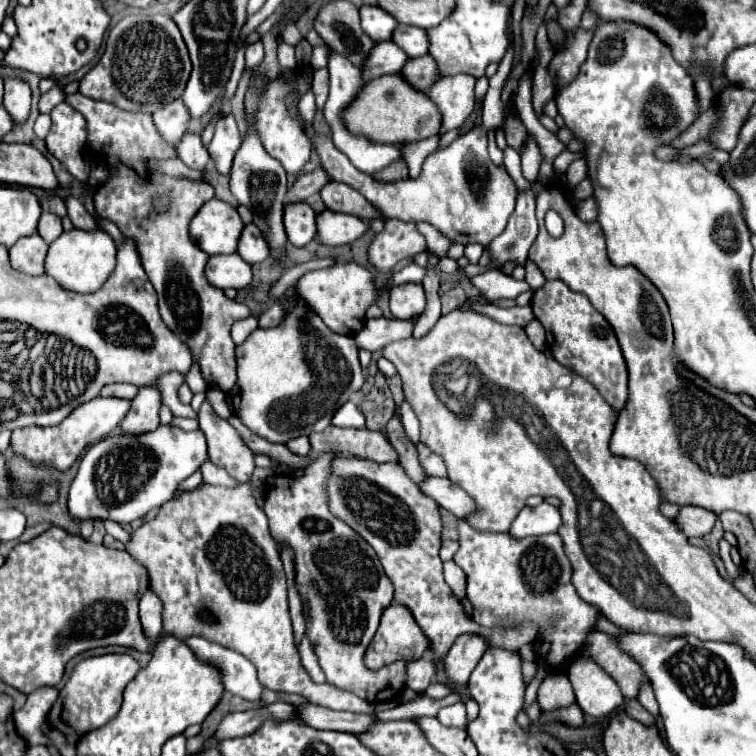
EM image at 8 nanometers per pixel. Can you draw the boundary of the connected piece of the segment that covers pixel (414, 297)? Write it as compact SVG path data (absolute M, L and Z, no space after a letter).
M411 282L393 286L389 292L389 308L395 318L419 316L425 308L425 291L422 284Z

